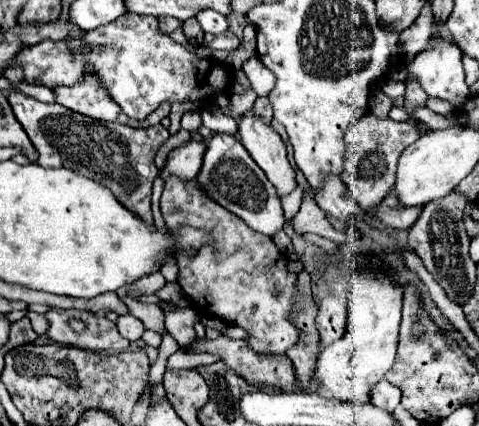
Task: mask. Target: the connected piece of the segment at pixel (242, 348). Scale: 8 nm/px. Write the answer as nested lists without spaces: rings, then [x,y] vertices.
[[[221,335],[221,337],[213,339],[213,341],[211,339],[195,339],[187,347],[187,351],[217,355],[227,367],[231,367],[233,371],[237,371],[239,375],[243,375],[249,383],[257,383],[257,385],[269,383],[269,385],[281,387],[283,391],[293,391],[297,387],[297,383],[295,383],[295,371],[293,371],[293,365],[291,365],[291,361],[289,361],[287,355],[263,355],[263,353],[255,353],[247,345],[247,341],[235,341],[235,339],[227,337],[227,335]]]

